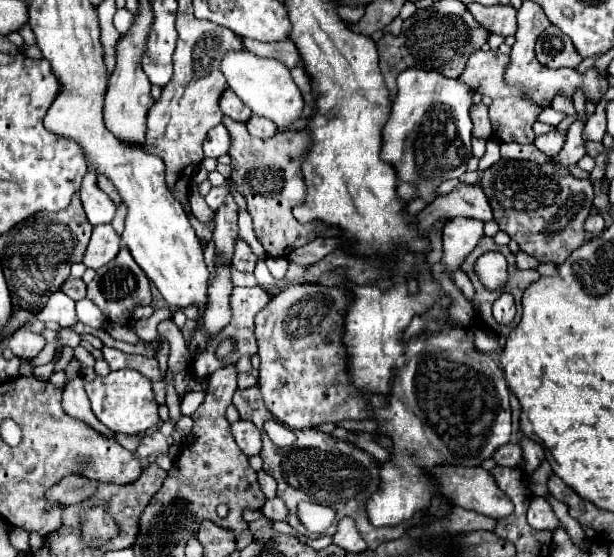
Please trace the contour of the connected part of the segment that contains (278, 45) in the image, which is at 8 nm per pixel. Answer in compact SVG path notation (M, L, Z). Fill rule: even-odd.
M245 38L243 44L245 44L247 50L251 50L251 52L255 52L255 54L261 54L261 56L265 56L265 58L271 56L271 58L283 62L287 68L295 68L295 66L299 66L299 62L301 62L295 44L293 44L289 38L287 38L287 40L281 40L281 42L257 42L257 40Z

